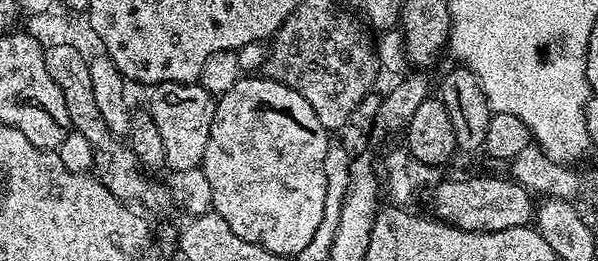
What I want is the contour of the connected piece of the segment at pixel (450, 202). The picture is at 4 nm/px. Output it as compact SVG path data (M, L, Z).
M474 176L471 180L443 181L433 189L433 215L445 224L469 232L499 232L527 227L535 219L536 200L527 188L505 176Z

